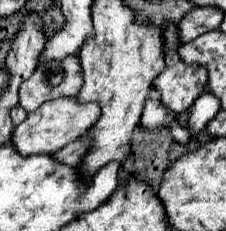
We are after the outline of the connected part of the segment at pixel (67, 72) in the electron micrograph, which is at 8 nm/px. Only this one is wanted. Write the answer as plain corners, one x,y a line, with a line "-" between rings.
63,59
59,63
43,63
31,79
19,85
19,105
31,113
45,101
57,97
75,97
83,85
79,59

